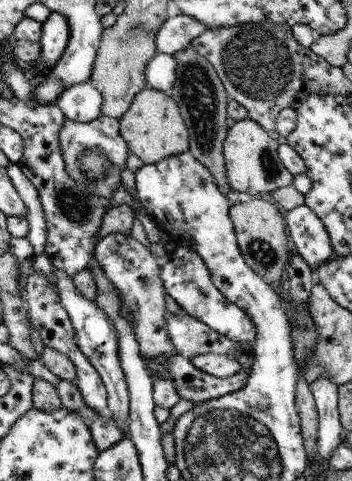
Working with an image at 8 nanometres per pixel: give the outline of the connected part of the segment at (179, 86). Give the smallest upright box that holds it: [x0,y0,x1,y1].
[170,45,230,196]

